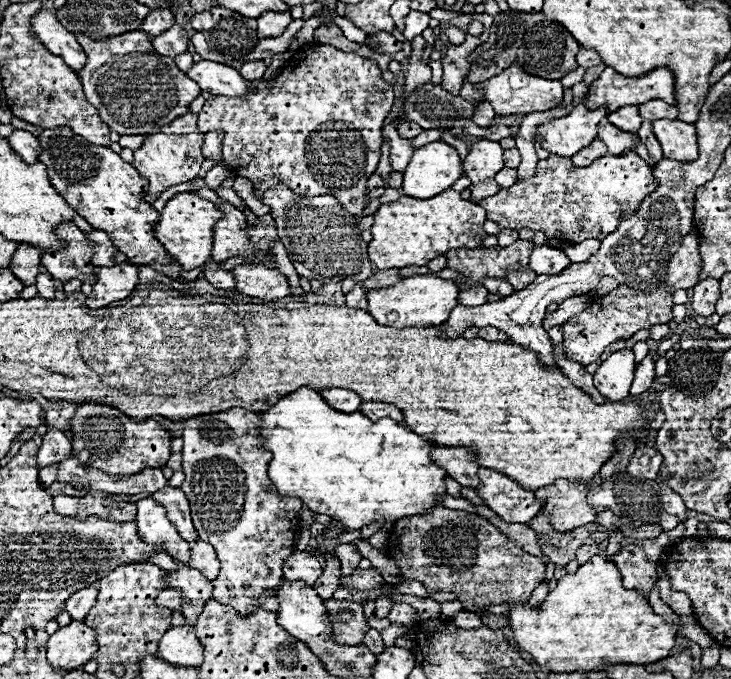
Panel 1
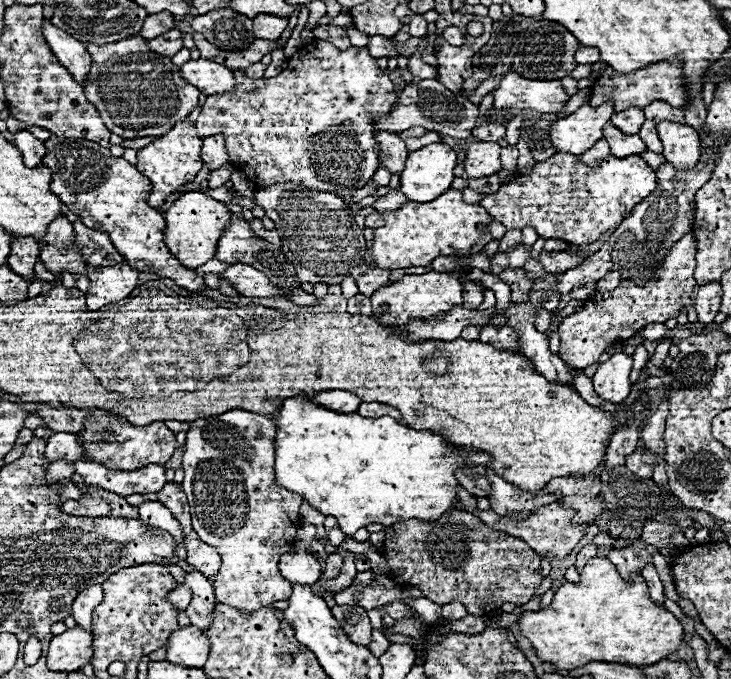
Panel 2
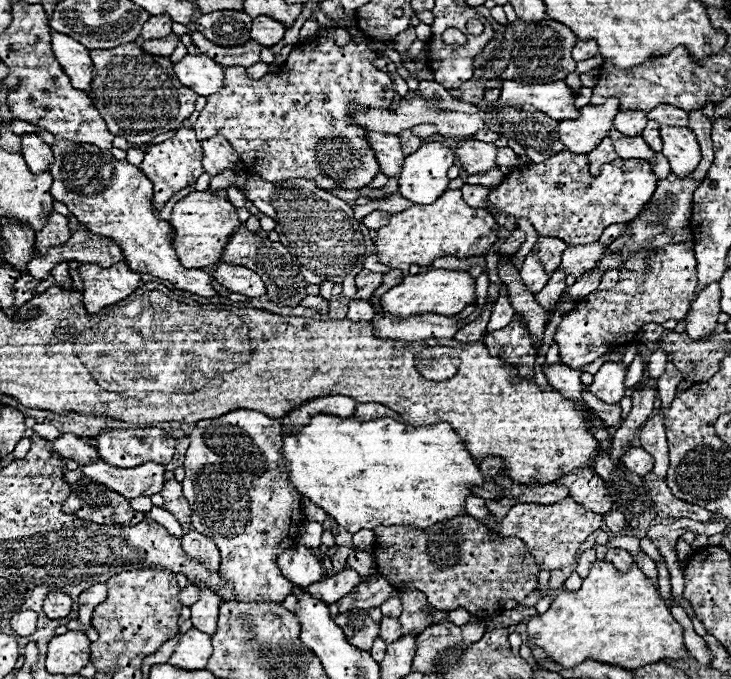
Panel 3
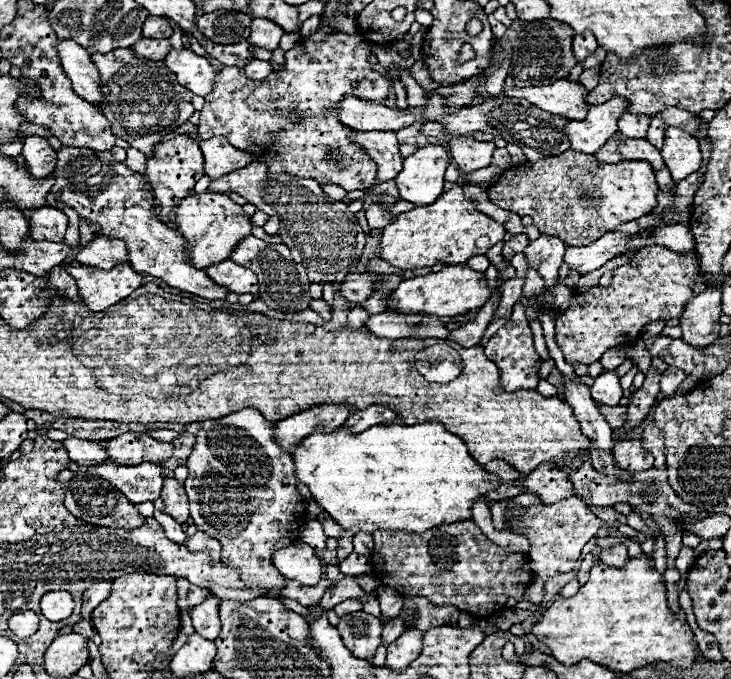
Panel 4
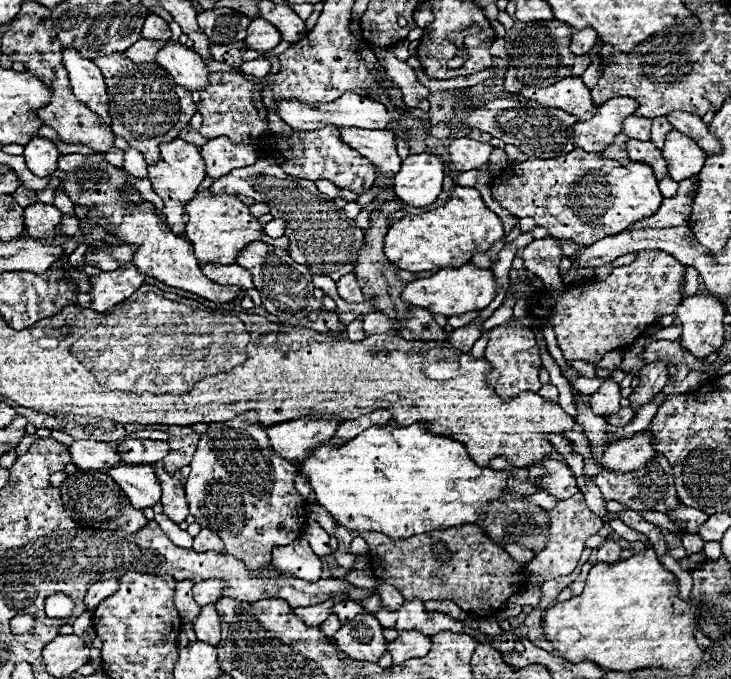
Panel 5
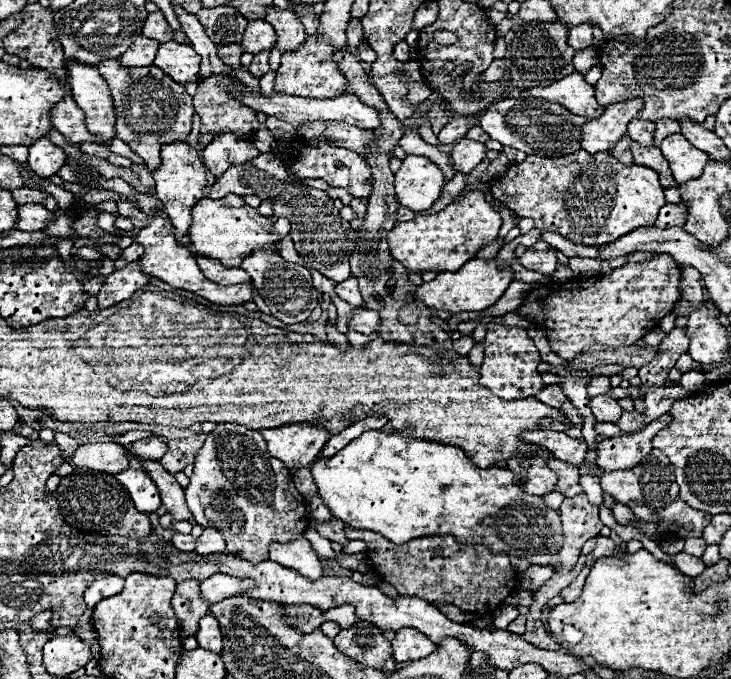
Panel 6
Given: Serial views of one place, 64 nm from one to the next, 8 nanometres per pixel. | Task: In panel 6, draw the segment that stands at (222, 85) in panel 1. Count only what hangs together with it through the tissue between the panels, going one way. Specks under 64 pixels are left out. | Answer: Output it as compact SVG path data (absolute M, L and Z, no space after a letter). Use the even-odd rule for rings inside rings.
M160 42L158 54L154 58L154 66L166 72L172 80L186 84L190 80L198 82L198 66L200 56L192 50L192 46L178 44L178 42Z

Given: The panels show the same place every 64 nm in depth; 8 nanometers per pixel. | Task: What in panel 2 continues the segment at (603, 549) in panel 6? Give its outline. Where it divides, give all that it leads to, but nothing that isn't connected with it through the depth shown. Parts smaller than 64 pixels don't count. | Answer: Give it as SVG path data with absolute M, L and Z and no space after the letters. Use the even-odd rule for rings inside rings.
M638 540L634 546L628 548L612 548L608 554L608 560L616 566L616 570L630 580L632 572L640 572L646 562L652 560L652 554L658 552L658 548L646 544L644 540Z

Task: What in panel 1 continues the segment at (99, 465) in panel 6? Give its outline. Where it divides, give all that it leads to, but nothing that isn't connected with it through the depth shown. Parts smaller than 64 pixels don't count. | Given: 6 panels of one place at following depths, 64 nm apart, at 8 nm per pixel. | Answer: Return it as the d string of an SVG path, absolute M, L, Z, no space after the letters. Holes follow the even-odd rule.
M48 428L48 432L44 434L42 448L38 452L38 464L42 468L46 468L54 462L62 462L64 458L72 458L72 440L70 440L70 436L62 430Z

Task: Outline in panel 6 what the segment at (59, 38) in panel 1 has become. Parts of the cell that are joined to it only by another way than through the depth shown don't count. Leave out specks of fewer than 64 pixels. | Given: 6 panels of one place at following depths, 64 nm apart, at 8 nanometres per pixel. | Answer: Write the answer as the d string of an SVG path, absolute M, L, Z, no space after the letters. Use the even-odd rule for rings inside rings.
M66 62L66 70L72 84L72 96L86 114L86 128L98 136L104 146L110 146L116 138L116 114L106 82L92 66Z

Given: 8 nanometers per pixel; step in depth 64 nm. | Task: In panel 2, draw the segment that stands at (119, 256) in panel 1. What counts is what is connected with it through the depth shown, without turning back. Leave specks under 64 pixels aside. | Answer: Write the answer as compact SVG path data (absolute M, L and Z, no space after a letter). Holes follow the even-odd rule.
M80 220L74 222L74 244L84 260L94 266L114 266L116 262L124 260L110 242L108 234L94 232L86 228Z

